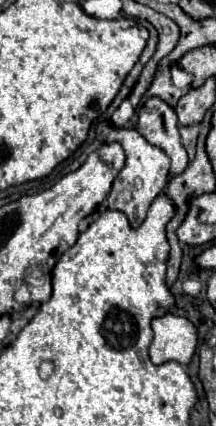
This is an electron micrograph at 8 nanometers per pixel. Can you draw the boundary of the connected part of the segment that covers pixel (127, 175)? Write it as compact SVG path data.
M102 124L100 132L106 136L106 140L114 140L122 144L126 152L126 164L120 170L118 178L112 184L112 190L108 194L108 208L122 210L132 226L140 226L140 222L146 218L146 212L154 198L166 188L168 184L168 170L170 170L170 158L158 148L152 146L136 128L114 128L110 124Z

